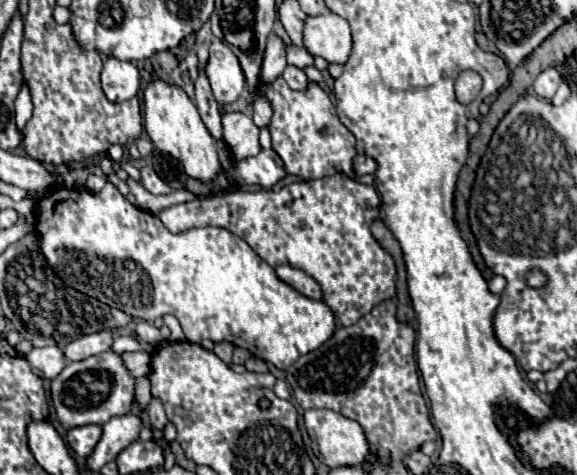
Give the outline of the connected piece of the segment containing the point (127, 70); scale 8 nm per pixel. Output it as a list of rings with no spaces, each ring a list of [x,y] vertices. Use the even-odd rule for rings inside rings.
[[[108,57],[102,69],[102,89],[106,97],[114,103],[132,99],[140,89],[138,67],[130,61],[118,61],[116,57]]]

